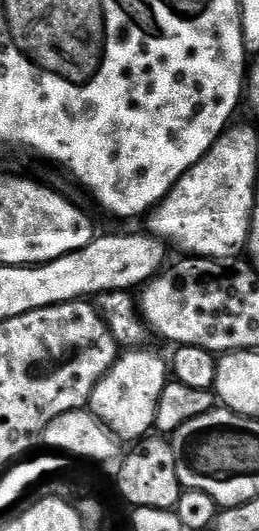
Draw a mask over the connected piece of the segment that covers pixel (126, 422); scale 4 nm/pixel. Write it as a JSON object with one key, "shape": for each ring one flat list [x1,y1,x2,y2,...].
{"shape":[[124,350,91,394,91,414,96,415,112,435,123,441,142,440,154,428,157,401,161,401,161,393,169,381,168,360,147,350]]}

